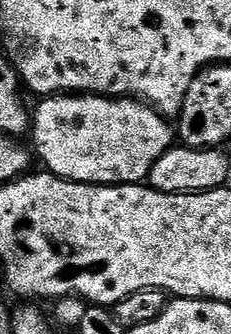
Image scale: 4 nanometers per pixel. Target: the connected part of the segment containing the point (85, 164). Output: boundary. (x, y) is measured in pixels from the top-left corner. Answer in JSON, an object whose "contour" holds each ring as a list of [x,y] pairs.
{"contour":[[[62,93],[38,103],[31,115],[32,150],[45,162],[48,174],[72,183],[95,183],[98,187],[144,184],[155,161],[175,143],[170,120],[132,97]]]}

